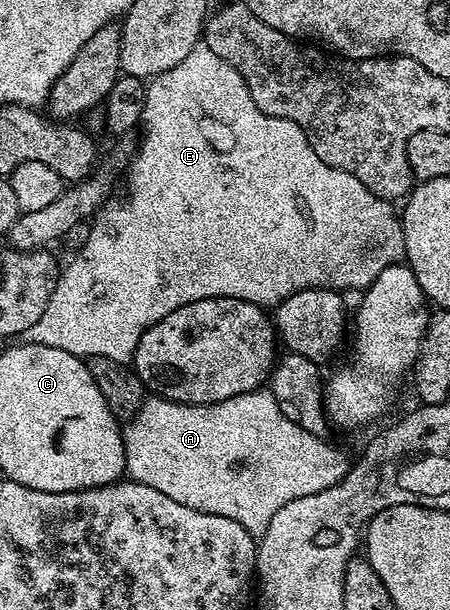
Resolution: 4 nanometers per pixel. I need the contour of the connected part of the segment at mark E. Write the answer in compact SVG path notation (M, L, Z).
M199 42L195 48L188 50L188 58L184 58L184 62L176 62L172 70L153 77L147 84L150 85L146 88L146 101L142 104L142 140L140 136L140 143L128 169L130 189L123 200L111 199L103 204L89 221L90 229L86 232L82 249L71 258L67 268L65 265L59 271L56 290L52 290L52 298L48 298L48 306L44 306L40 322L36 322L36 326L29 330L28 336L33 343L56 346L56 350L68 350L68 354L73 356L103 356L112 358L112 362L129 365L142 335L156 326L160 318L168 318L172 310L180 310L180 306L188 306L204 298L240 298L244 302L276 306L293 292L305 288L365 290L377 278L380 270L405 261L402 221L395 205L372 194L372 190L368 190L368 186L364 186L360 178L336 166L328 166L328 162L324 162L324 158L320 158L320 154L312 150L304 130L296 121L264 114L264 110L260 110L260 106L252 102L252 94L248 94L248 86L242 75L231 64L224 62L224 58L219 58L213 50L208 50L205 42Z

